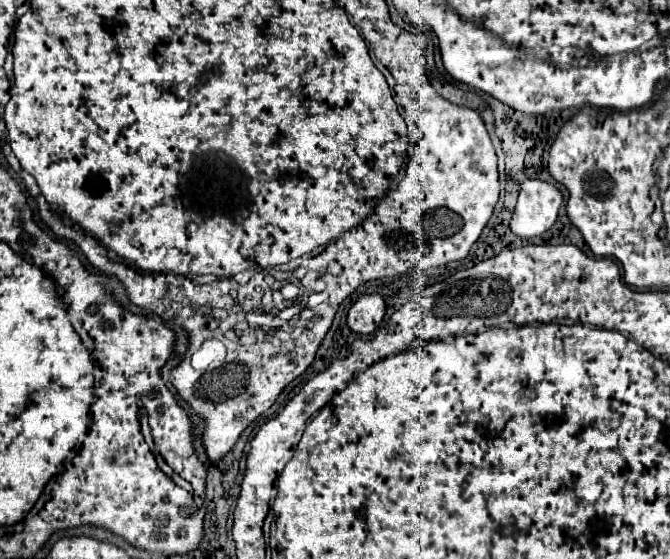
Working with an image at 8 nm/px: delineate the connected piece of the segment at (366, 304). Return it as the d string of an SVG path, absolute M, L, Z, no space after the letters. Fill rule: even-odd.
M378 294L362 296L348 312L348 328L360 336L370 336L384 318L384 300Z

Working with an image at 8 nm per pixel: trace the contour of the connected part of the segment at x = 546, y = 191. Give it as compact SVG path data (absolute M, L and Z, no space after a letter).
M526 180L520 188L518 204L510 220L518 236L538 236L552 228L562 206L562 192L544 180Z

